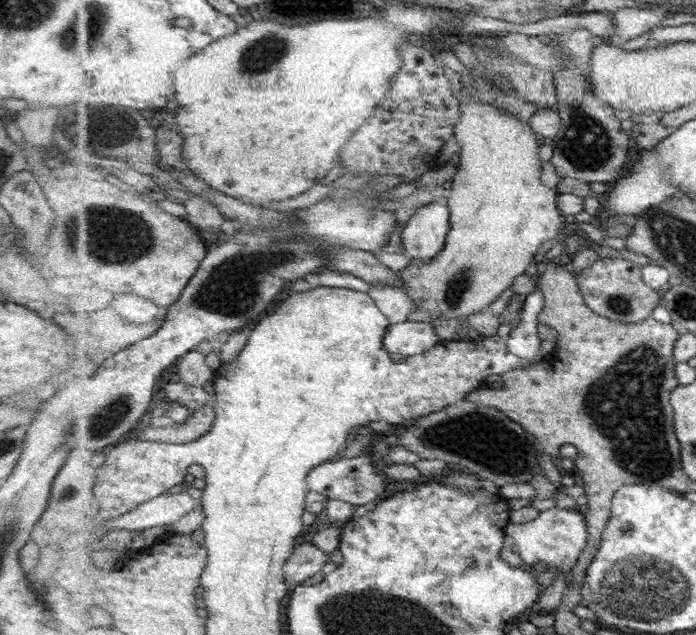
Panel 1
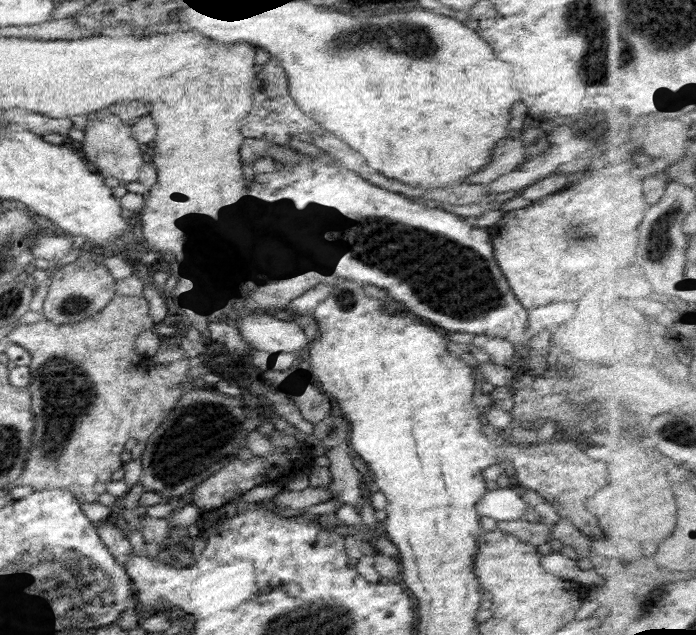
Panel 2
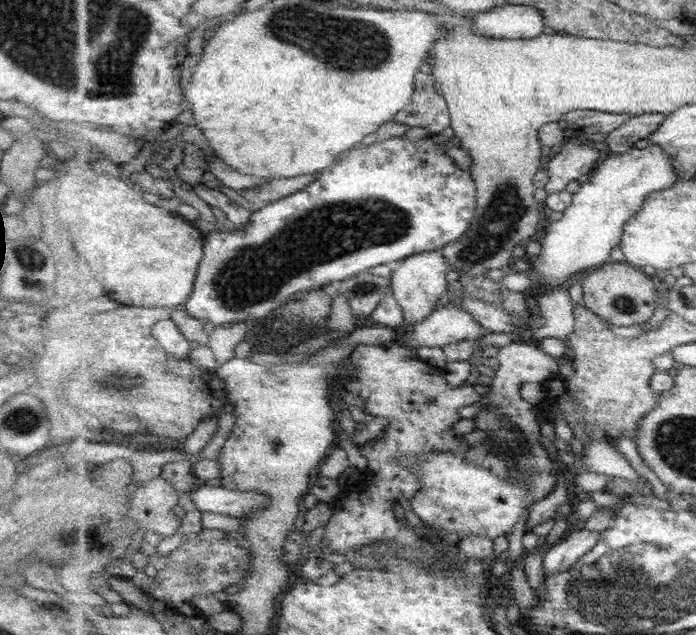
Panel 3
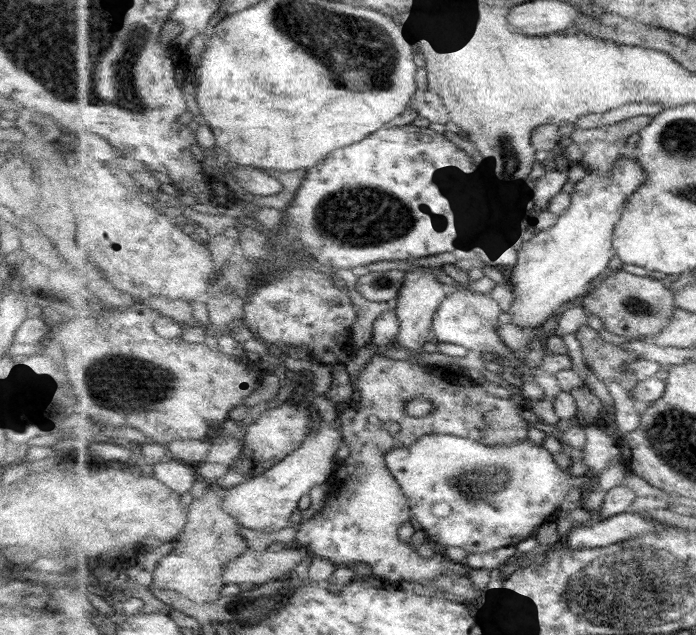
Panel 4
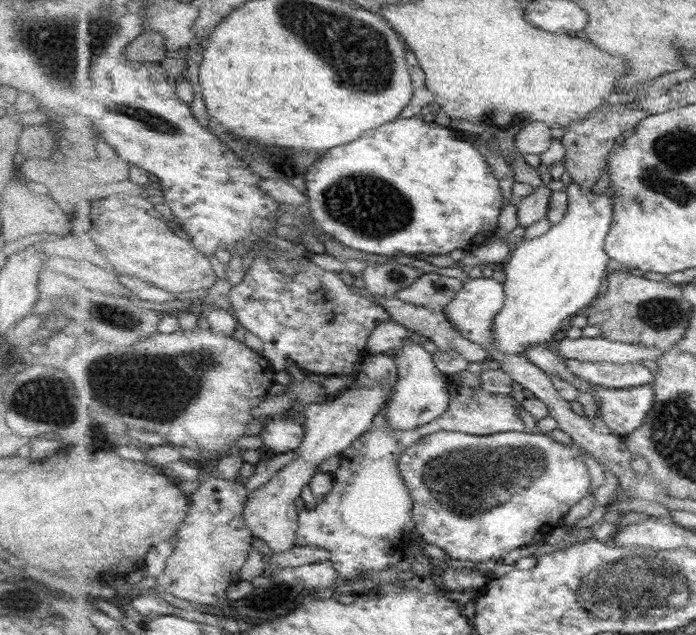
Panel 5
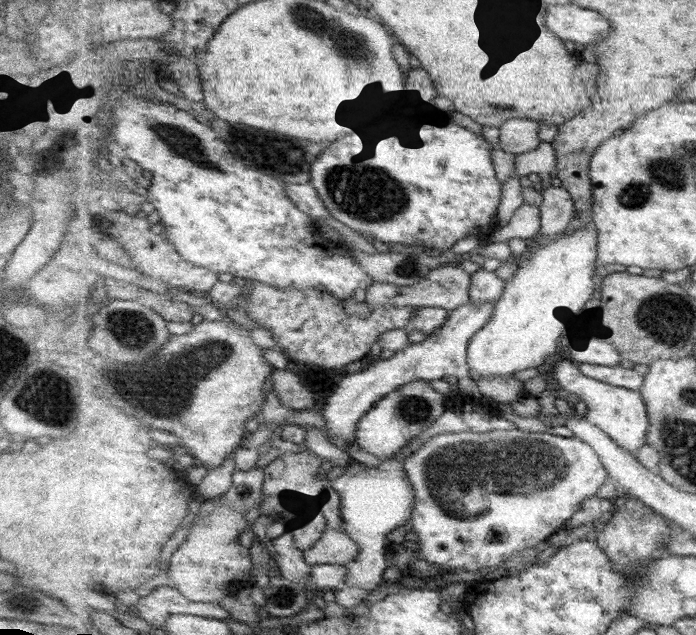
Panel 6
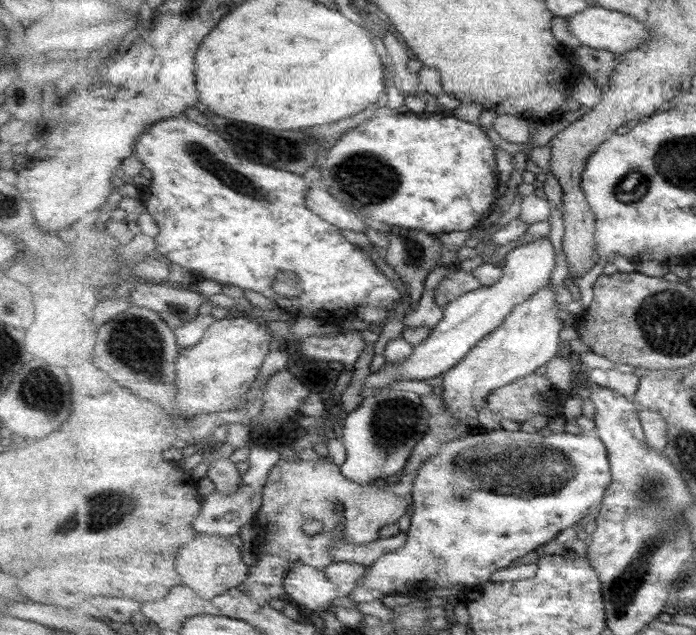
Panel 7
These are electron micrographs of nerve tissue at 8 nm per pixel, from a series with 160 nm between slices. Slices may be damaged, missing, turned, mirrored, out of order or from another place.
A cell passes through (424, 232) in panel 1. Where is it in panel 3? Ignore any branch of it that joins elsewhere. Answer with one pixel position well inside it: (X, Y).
(421, 282)

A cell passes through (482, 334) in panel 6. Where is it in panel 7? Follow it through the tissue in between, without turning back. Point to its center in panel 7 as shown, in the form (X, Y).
(530, 339)

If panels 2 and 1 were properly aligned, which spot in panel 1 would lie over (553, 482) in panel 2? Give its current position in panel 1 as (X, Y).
(142, 482)

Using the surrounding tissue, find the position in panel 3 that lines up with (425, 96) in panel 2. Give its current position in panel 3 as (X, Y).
(270, 96)

